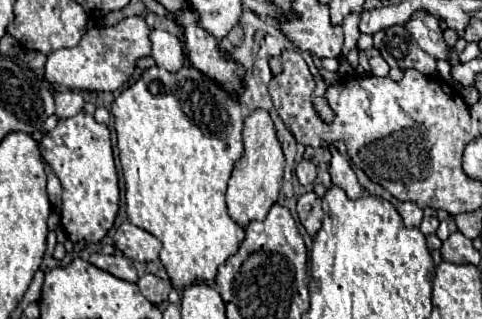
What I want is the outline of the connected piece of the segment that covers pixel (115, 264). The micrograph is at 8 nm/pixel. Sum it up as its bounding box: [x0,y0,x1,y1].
[89,253,139,283]

